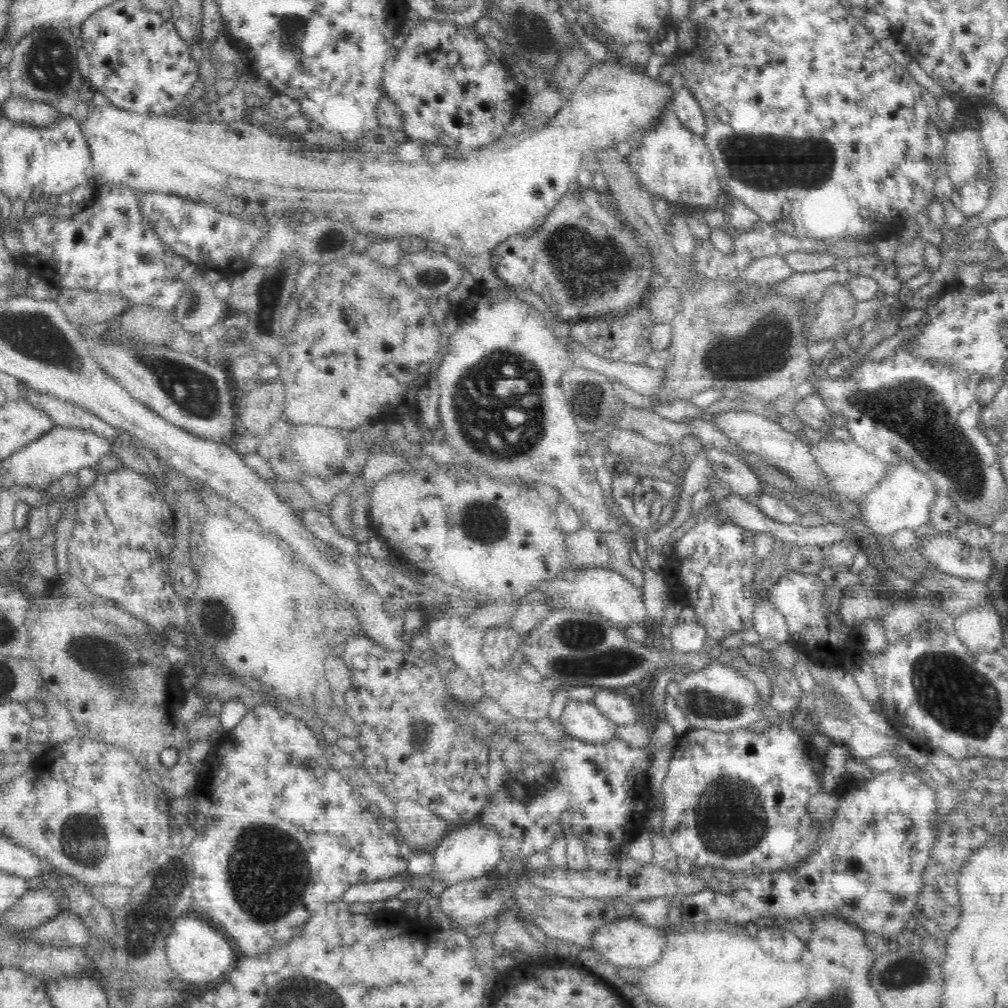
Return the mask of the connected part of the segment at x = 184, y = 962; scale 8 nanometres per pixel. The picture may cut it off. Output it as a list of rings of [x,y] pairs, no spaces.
[[[182,916],[174,922],[166,938],[165,951],[170,967],[178,971],[180,979],[202,988],[206,986],[206,990],[229,977],[237,961],[237,958],[234,958],[236,954],[232,942],[228,942],[224,934],[212,928],[206,920],[194,916]]]

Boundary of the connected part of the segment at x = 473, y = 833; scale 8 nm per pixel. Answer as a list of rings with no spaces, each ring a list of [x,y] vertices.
[[[477,819],[467,825],[450,829],[432,853],[433,870],[422,882],[426,896],[457,882],[484,876],[496,869],[502,860],[502,836],[496,829],[492,830],[490,827],[486,829],[486,825],[482,825]]]

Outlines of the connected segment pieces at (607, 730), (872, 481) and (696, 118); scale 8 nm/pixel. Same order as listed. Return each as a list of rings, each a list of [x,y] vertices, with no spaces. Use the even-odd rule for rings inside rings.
[[[589,699],[568,702],[556,728],[557,736],[591,743],[608,743],[617,739],[617,725]]]
[[[845,433],[838,434],[836,437],[816,438],[810,444],[810,453],[822,469],[822,473],[826,475],[830,490],[842,496],[843,501],[860,500],[868,491],[875,488],[888,474],[888,468],[893,465],[893,461],[880,460],[874,453],[866,451]]]
[[[679,84],[676,85],[674,93],[674,102],[671,104],[679,122],[682,122],[682,125],[693,134],[704,139],[706,121],[704,121],[704,113],[702,113],[702,107],[700,107],[698,100],[688,87],[681,87]]]

